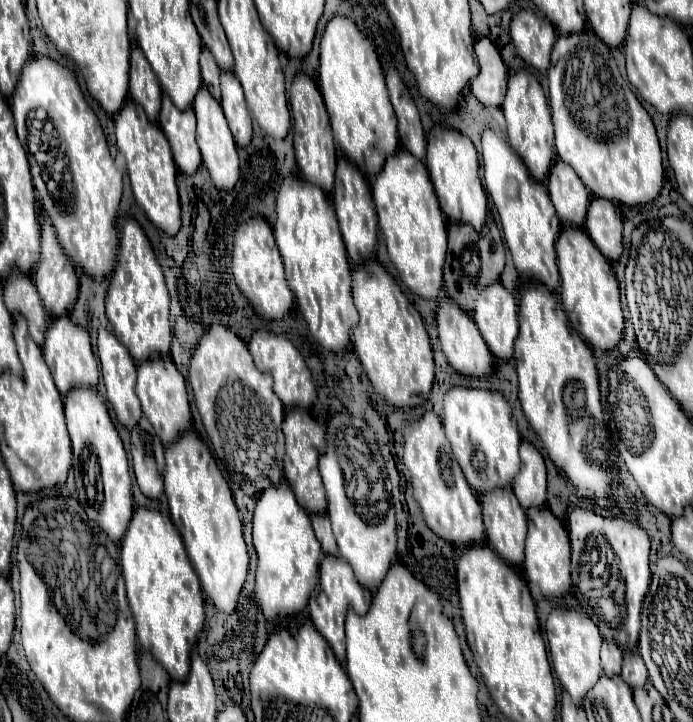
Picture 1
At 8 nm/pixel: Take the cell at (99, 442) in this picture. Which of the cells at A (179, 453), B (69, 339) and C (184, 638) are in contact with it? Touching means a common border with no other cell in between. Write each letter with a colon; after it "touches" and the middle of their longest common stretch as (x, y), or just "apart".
A: apart
B: touches (78, 387)
C: touches (128, 525)

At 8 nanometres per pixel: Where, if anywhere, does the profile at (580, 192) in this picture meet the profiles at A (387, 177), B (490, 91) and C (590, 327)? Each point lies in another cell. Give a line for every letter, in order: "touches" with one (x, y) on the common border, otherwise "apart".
A: apart
B: apart
C: touches (573, 226)

